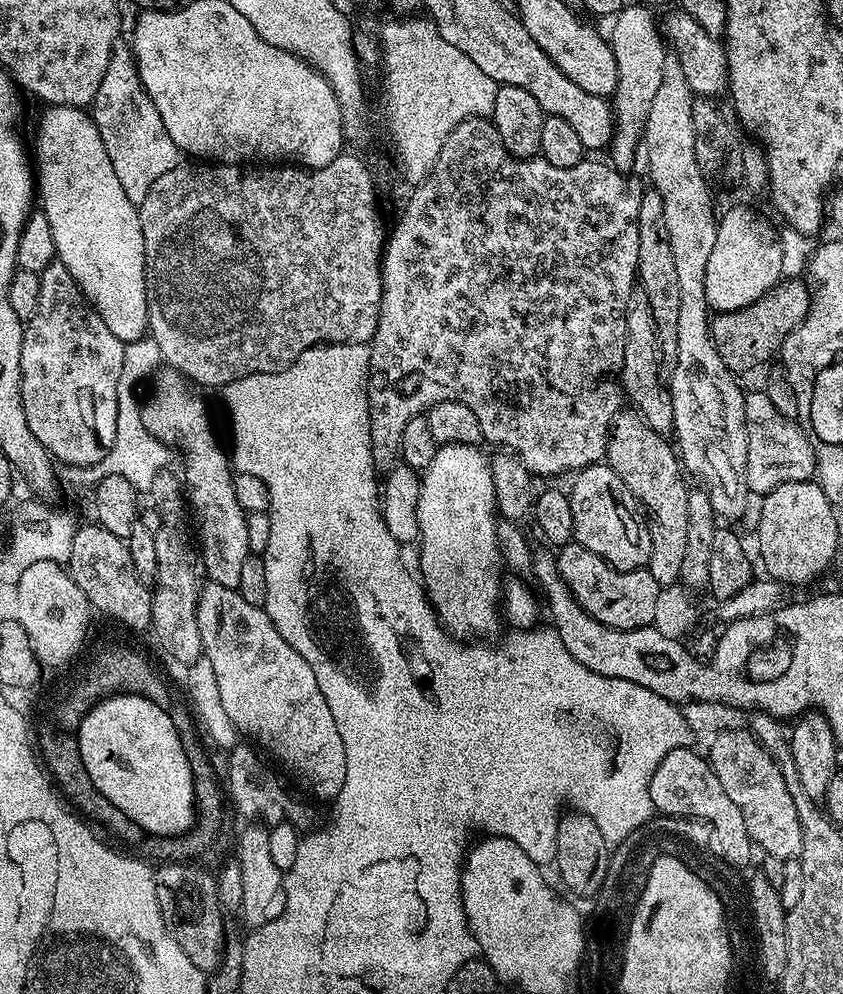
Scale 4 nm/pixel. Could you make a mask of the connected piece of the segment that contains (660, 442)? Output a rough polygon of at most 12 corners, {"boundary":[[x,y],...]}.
{"boundary":[[618,411],[606,463],[650,517],[646,565],[680,579],[690,488],[677,449]]}

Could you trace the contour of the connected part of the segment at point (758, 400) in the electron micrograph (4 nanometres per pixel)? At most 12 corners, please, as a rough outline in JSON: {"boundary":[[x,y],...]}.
{"boundary":[[763,390],[744,397],[749,492],[812,480],[817,445]]}

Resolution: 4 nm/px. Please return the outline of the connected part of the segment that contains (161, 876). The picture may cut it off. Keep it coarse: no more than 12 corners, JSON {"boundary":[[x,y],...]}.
{"boundary":[[162,864],[156,893],[172,937],[206,974],[224,957],[216,876]]}

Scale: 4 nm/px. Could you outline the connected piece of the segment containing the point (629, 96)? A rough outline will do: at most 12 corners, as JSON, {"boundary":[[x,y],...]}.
{"boundary":[[648,8],[616,13],[610,163],[638,160],[662,78],[662,28]]}

